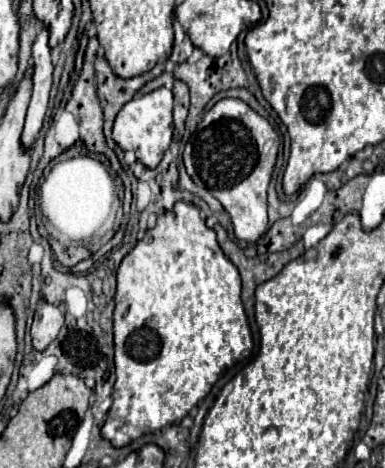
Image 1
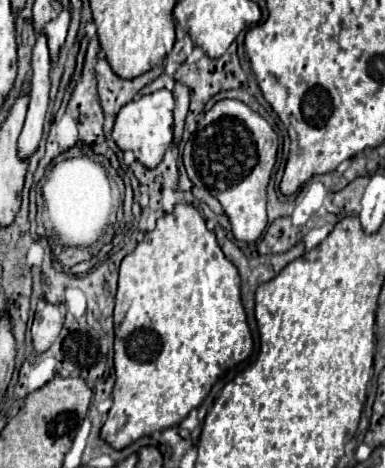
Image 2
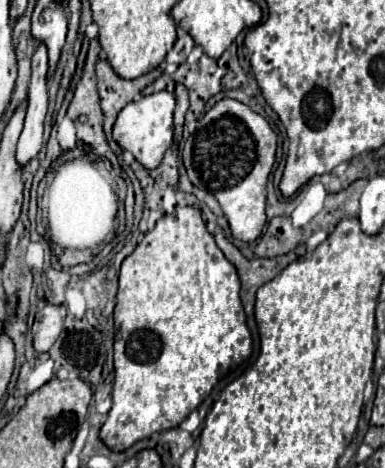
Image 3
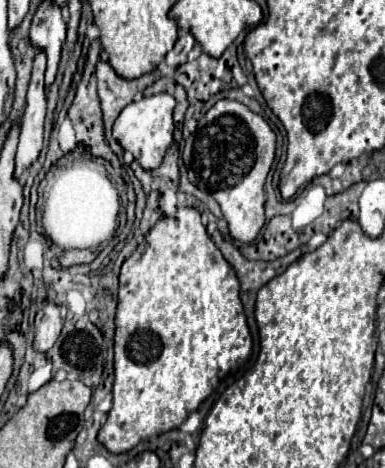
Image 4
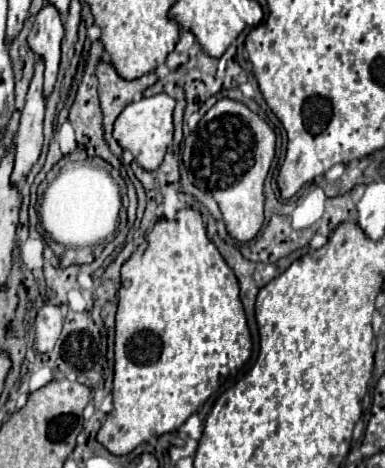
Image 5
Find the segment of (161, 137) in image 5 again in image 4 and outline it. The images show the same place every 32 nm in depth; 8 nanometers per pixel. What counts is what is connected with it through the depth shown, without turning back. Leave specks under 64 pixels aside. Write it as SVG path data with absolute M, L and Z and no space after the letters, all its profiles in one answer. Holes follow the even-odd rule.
M160 92L160 94L152 94L152 96L144 96L138 102L128 104L120 116L114 122L114 132L112 136L118 140L118 144L132 152L134 158L146 168L146 170L154 170L160 166L164 152L168 150L168 146L172 144L172 134L174 134L174 124L172 124L172 110L174 110L176 102L168 92Z

